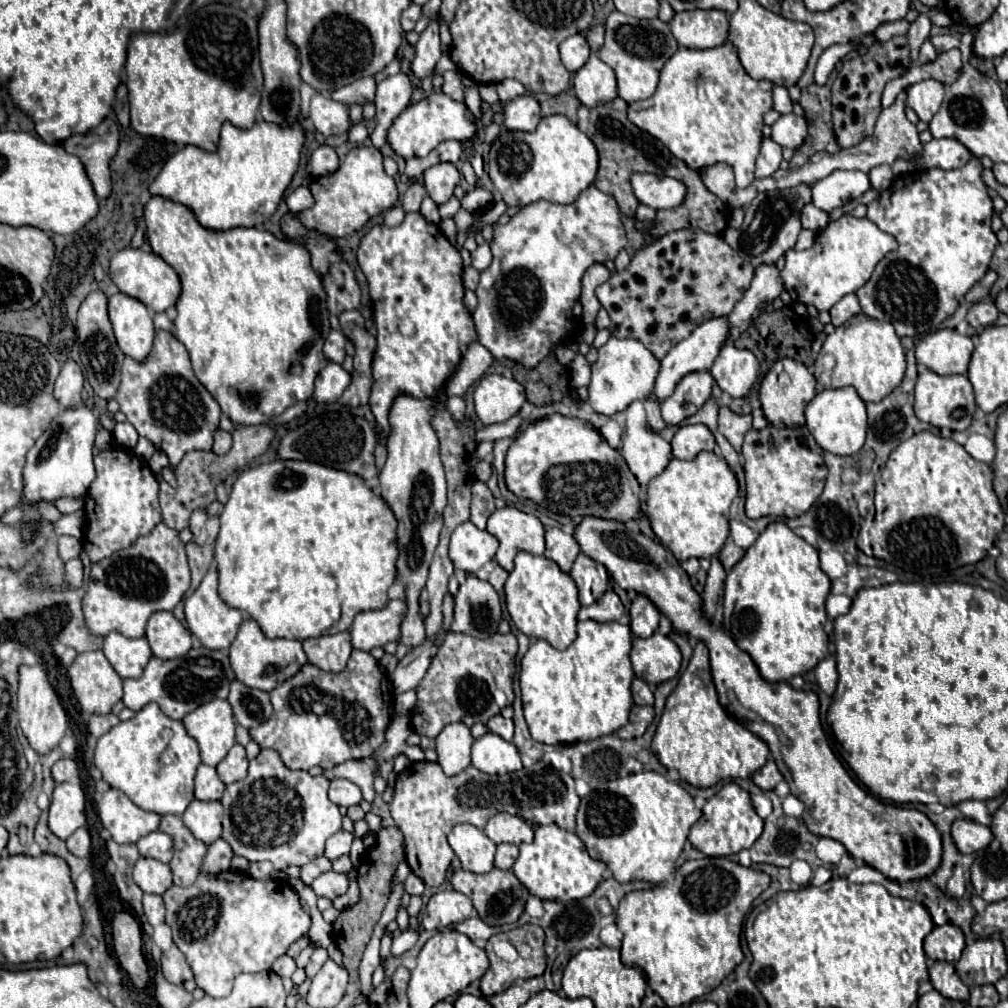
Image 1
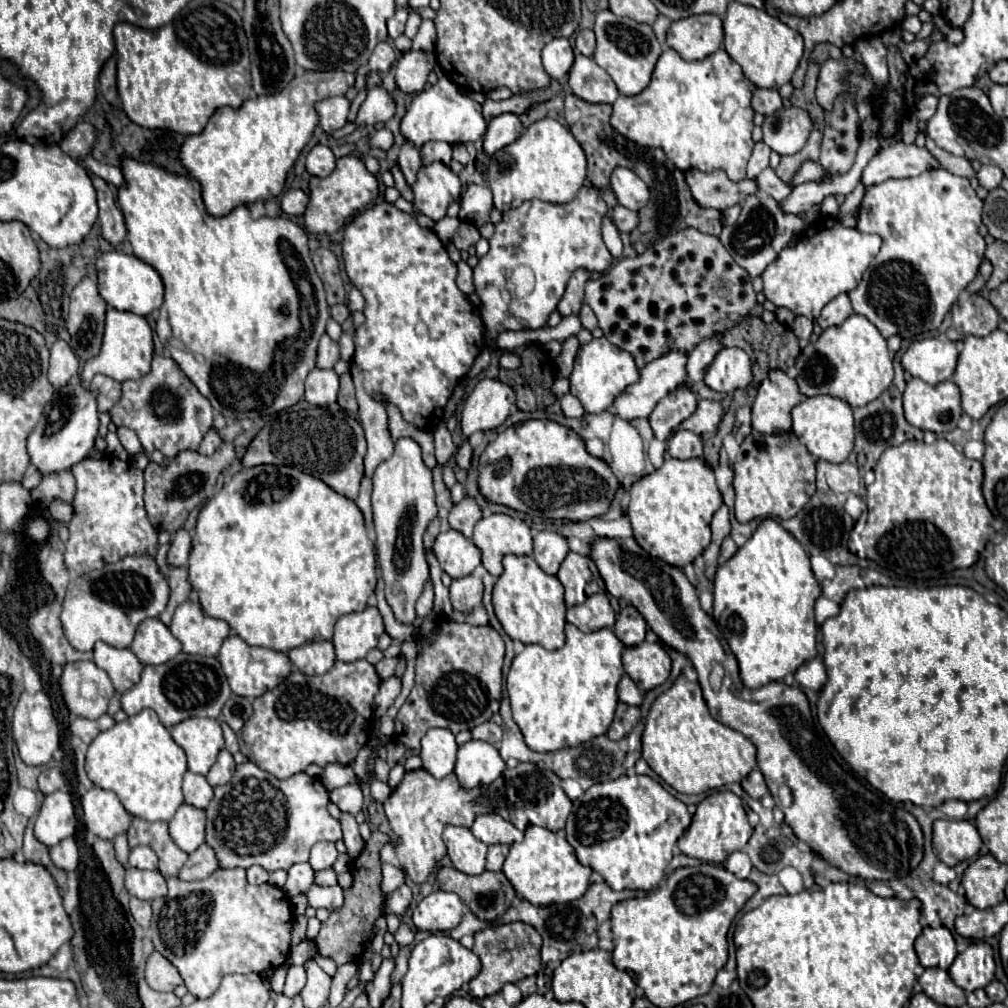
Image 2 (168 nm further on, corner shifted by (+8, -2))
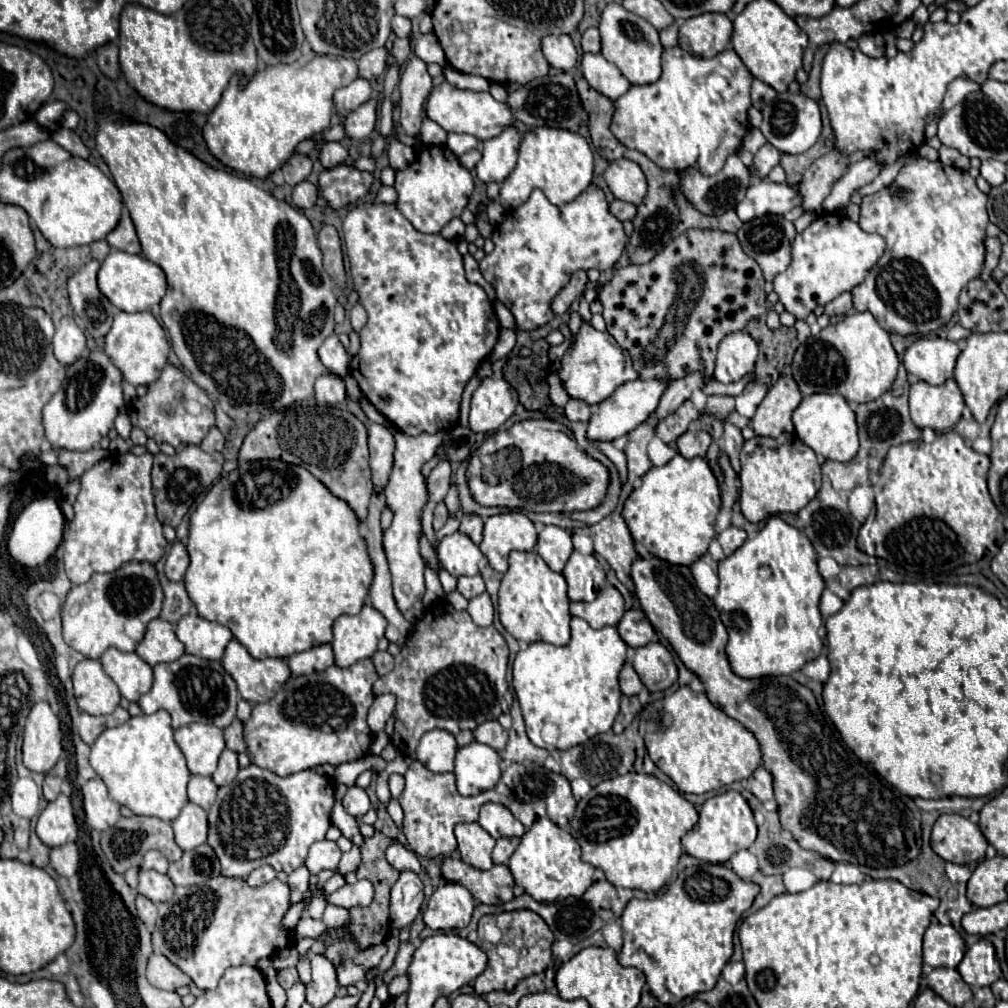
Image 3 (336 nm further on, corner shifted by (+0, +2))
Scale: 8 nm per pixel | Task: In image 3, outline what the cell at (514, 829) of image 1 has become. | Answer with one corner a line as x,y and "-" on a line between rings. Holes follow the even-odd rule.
485,803
479,811
477,821
493,839
501,837
523,837
525,827
511,815
511,811
499,803

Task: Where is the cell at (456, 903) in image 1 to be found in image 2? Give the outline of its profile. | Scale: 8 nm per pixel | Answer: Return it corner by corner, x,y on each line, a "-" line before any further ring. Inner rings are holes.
437,889
417,905
413,911
413,923
419,931
451,931
461,923
465,911
465,903
455,893

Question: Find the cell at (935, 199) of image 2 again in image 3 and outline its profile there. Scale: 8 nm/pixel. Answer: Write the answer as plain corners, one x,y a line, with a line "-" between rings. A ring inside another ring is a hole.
917,159
909,165
903,165
899,175
897,175
897,193
891,193
887,187
883,187
881,191
873,193
873,195
865,195
863,197
863,203
861,203
861,219
859,219
859,227
863,231
869,231
869,233
877,233
885,239
887,243
887,249
883,253
883,257
877,261
877,265
869,271
867,279
857,285
851,293
853,293
853,307
857,311
871,311
875,321
889,333
901,333
901,335
929,335
931,331
937,331
939,327
947,325
949,319
953,317
953,313
957,311
957,299
959,299
959,293
961,289
973,279
973,277
979,277
981,275
981,269
983,269
983,263
985,263
985,227
989,223
989,217
987,217
987,195
977,187
975,179
967,173
967,171
961,171
957,167
947,167
943,165
941,161
927,161
927,159

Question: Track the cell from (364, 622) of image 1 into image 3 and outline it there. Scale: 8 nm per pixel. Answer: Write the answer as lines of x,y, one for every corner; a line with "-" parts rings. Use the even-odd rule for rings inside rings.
371,605
357,615
341,615
333,623
333,653
339,667
349,667
359,659
373,657
379,639
385,635
385,617

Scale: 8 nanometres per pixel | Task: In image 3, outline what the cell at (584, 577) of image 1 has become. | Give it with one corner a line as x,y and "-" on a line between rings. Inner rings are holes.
573,551
565,569
563,577
569,585
569,599
571,601
593,601
597,591
607,585
606,573
593,555
583,555

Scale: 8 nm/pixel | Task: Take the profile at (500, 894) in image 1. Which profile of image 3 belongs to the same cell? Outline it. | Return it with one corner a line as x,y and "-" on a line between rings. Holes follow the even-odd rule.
447,857
441,873
447,881
463,885
477,901
485,905
501,905
513,899
513,875
507,865
493,865
489,871
473,869
461,859

